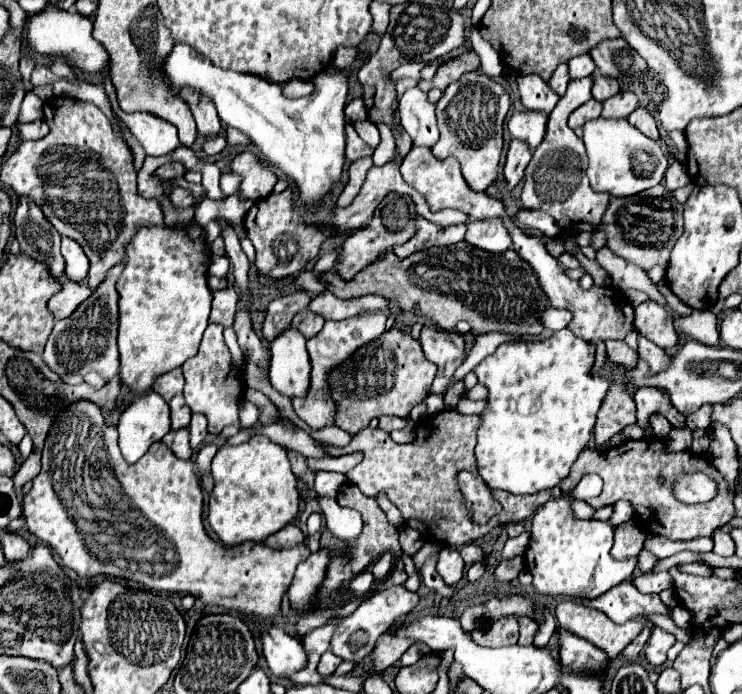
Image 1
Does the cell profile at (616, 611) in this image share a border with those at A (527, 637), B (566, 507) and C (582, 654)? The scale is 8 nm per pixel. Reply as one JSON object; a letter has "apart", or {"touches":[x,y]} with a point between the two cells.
{"A":"apart","B":{"touches":[608,590]},"C":"apart"}

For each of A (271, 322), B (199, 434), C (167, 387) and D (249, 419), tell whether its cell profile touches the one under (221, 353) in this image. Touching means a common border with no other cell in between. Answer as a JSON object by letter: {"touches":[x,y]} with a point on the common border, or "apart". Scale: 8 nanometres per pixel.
{"A":"apart","B":{"touches":[206,418]},"C":{"touches":[184,379]},"D":{"touches":[238,412]}}

